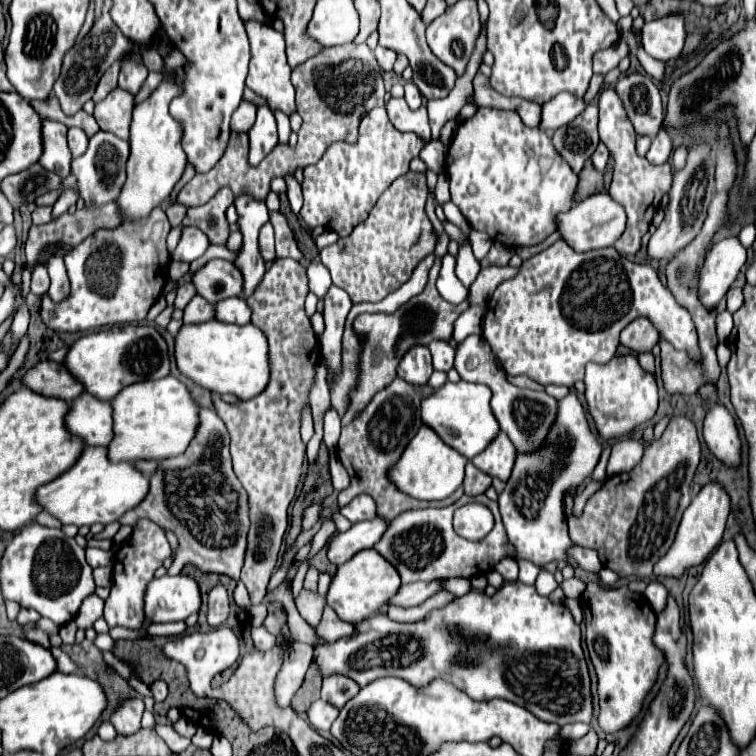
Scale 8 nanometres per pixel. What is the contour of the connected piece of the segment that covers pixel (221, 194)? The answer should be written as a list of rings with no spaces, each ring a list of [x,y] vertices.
[[[225,186],[207,204],[189,208],[183,218],[183,226],[197,226],[209,236],[211,244],[225,244],[229,236],[225,210],[231,204],[233,204],[233,190]]]

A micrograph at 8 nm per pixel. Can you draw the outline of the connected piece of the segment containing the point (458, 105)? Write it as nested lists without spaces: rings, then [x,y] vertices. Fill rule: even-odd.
[[[481,32],[479,40],[477,40],[477,52],[473,54],[473,58],[469,60],[469,66],[465,70],[465,74],[461,78],[457,78],[455,88],[449,92],[447,98],[443,100],[433,100],[427,102],[427,110],[429,110],[429,122],[431,122],[431,140],[439,140],[441,138],[441,128],[445,126],[445,122],[455,120],[459,110],[465,106],[467,96],[473,92],[473,74],[479,68],[481,56],[485,52],[485,32]]]

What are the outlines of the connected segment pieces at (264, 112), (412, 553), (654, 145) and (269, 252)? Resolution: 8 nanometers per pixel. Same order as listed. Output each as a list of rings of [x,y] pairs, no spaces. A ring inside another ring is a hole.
[[[267,106],[257,108],[257,120],[249,130],[249,166],[257,166],[277,146],[275,116]]]
[[[463,496],[455,504],[447,508],[425,508],[425,510],[407,510],[405,514],[399,514],[389,530],[383,534],[381,542],[377,542],[375,548],[379,554],[383,554],[395,568],[401,572],[403,584],[417,582],[417,580],[447,580],[447,578],[473,578],[479,574],[487,574],[493,570],[503,558],[515,558],[519,564],[519,580],[523,584],[535,584],[537,574],[541,572],[539,566],[535,566],[529,560],[523,560],[517,556],[515,548],[509,544],[507,532],[501,522],[501,514],[497,510],[497,502],[489,500],[487,496]],[[467,502],[481,502],[485,504],[493,516],[495,516],[495,528],[481,540],[481,542],[469,542],[455,534],[453,530],[453,510]]]
[[[659,130],[659,134],[651,142],[647,160],[653,164],[665,164],[665,162],[669,162],[671,154],[673,154],[673,142],[665,130]]]
[[[267,222],[265,224],[265,230],[261,230],[261,236],[259,236],[259,244],[261,244],[261,254],[267,262],[273,262],[275,260],[275,236],[272,224]]]

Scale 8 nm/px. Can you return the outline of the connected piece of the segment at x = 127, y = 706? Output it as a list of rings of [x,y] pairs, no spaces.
[[[125,700],[115,714],[111,716],[111,724],[115,726],[119,736],[131,736],[141,730],[141,716],[143,716],[143,702],[141,700]]]

